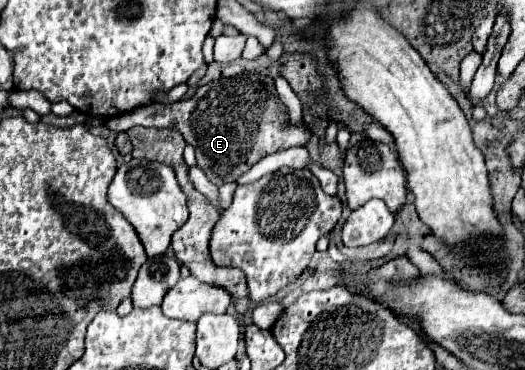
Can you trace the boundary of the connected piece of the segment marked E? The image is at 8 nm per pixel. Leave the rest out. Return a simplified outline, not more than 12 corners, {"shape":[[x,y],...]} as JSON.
{"shape":[[220,78],[106,126],[176,128],[216,186],[304,146],[272,78]]}

